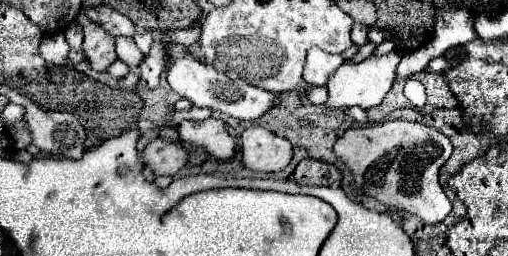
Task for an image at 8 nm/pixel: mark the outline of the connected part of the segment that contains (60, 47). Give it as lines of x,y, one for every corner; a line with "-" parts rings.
52,33
52,35
44,35
42,43
38,47
40,57
54,67
68,64
67,55
70,51
70,45
66,43
62,33

